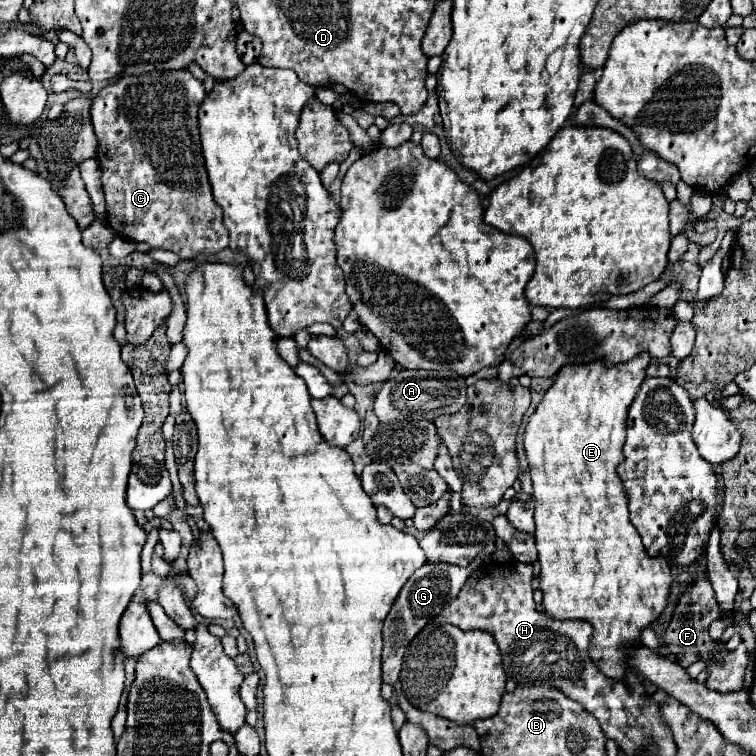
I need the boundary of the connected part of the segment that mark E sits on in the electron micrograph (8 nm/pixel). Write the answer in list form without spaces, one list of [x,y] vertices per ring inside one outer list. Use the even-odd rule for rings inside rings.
[[[639,353],[635,359],[611,367],[605,365],[605,361],[563,365],[535,413],[529,417],[525,429],[545,613],[553,619],[589,621],[595,629],[591,637],[591,657],[599,663],[599,669],[613,679],[623,677],[627,667],[625,653],[619,651],[619,647],[639,643],[639,631],[659,617],[667,605],[671,589],[669,563],[663,555],[651,557],[641,543],[641,537],[629,519],[629,497],[617,473],[617,465],[625,461],[623,441],[627,433],[627,411],[645,379],[649,361],[649,353]]]

